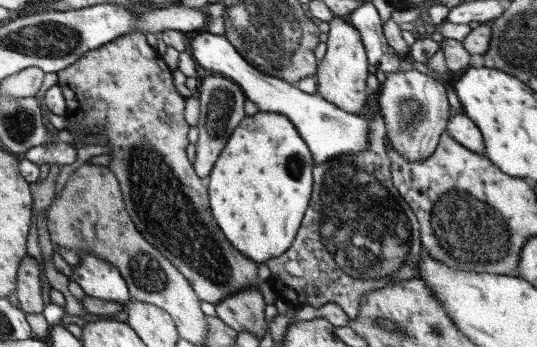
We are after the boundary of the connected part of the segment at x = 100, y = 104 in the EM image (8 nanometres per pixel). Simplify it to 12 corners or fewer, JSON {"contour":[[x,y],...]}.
{"contour":[[143,33],[57,71],[141,237],[217,305],[259,289],[185,157],[185,97]]}

